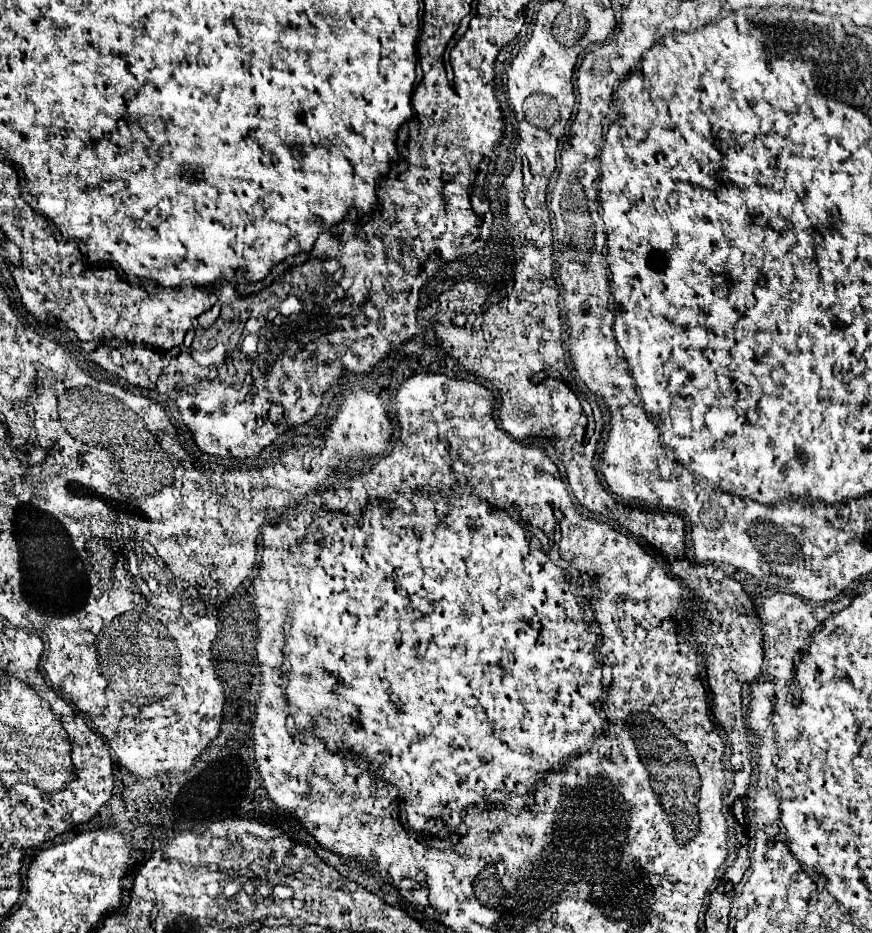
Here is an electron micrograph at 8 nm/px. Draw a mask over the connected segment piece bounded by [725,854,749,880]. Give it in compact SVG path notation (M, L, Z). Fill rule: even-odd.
M745 854L743 860L735 860L735 864L727 868L725 878L727 880L741 880L743 874L745 874L745 870L747 870L747 866L749 866L749 860L747 860L747 854Z

